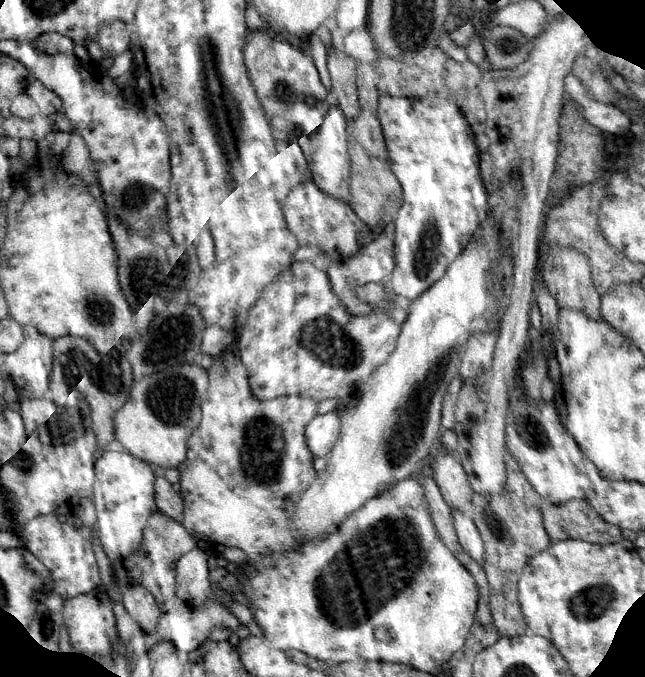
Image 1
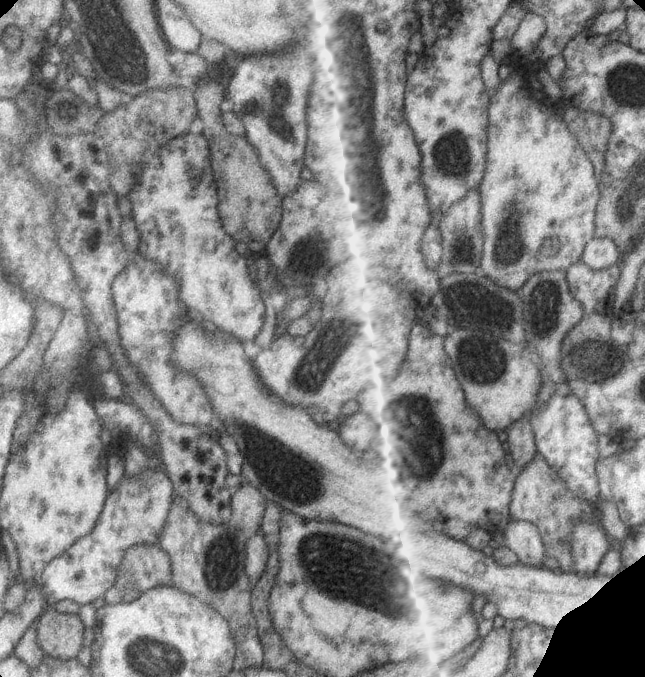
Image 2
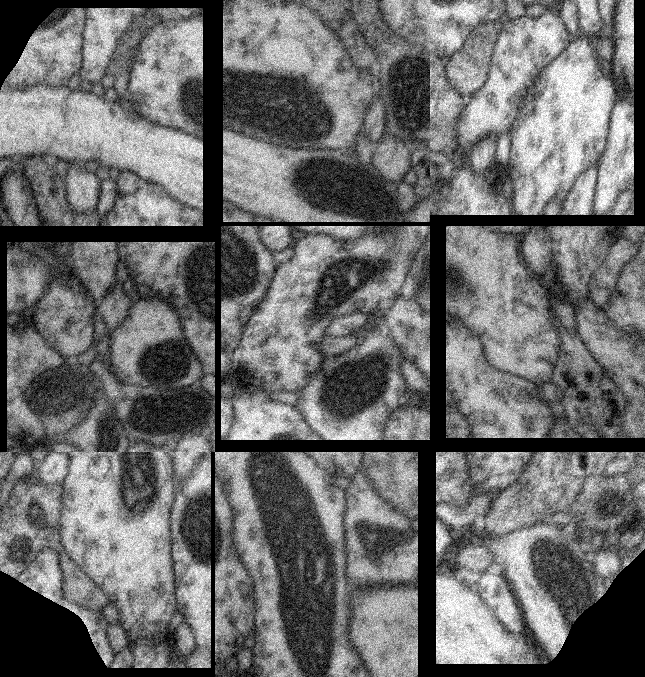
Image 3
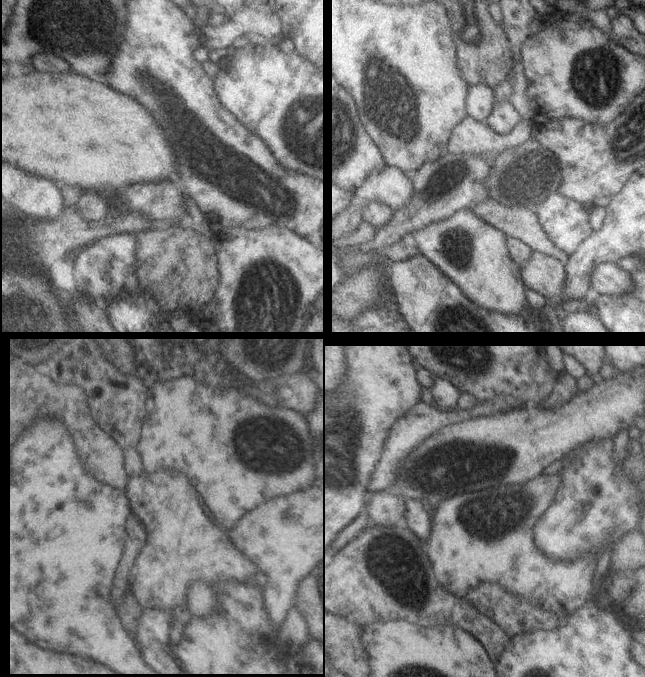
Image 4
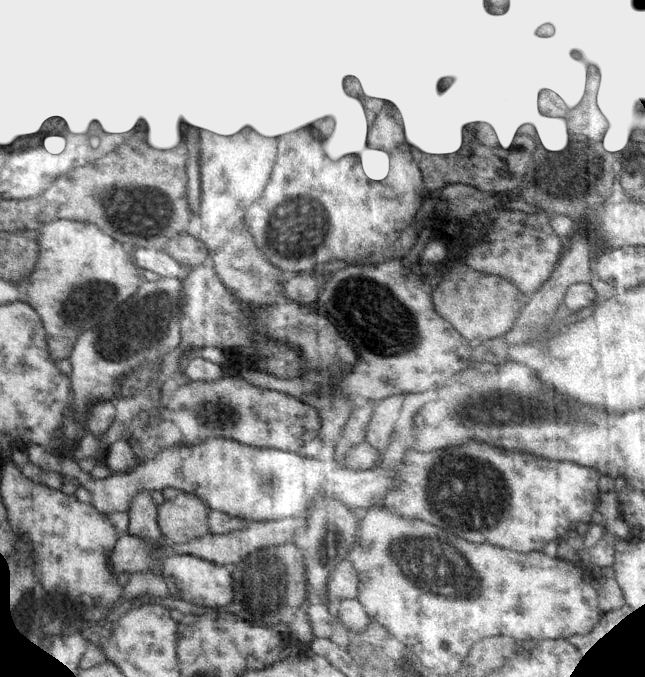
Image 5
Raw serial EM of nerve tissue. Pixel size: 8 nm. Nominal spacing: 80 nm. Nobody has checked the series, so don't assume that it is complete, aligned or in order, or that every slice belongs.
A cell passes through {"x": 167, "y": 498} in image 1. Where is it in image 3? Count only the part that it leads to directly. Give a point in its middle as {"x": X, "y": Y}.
{"x": 115, "y": 307}

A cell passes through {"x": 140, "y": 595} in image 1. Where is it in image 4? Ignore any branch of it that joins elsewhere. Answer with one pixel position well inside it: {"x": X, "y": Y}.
{"x": 608, "y": 279}

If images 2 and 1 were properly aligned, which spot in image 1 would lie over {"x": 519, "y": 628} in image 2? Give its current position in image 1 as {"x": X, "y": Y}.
{"x": 224, "y": 643}

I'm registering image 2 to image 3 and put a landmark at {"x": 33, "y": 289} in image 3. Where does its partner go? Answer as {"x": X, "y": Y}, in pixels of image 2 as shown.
{"x": 599, "y": 466}

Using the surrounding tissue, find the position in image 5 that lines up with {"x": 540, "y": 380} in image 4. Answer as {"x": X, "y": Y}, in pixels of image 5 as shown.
{"x": 127, "y": 435}

